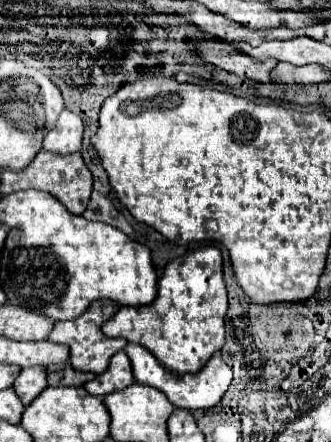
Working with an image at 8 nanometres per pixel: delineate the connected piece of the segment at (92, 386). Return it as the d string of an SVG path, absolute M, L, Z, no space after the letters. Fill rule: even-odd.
M119 351L113 355L109 369L103 375L95 377L93 381L87 381L85 389L87 389L87 393L91 393L95 397L105 397L109 393L127 389L131 383L135 383L133 373L131 373L131 361L125 355L125 351Z

